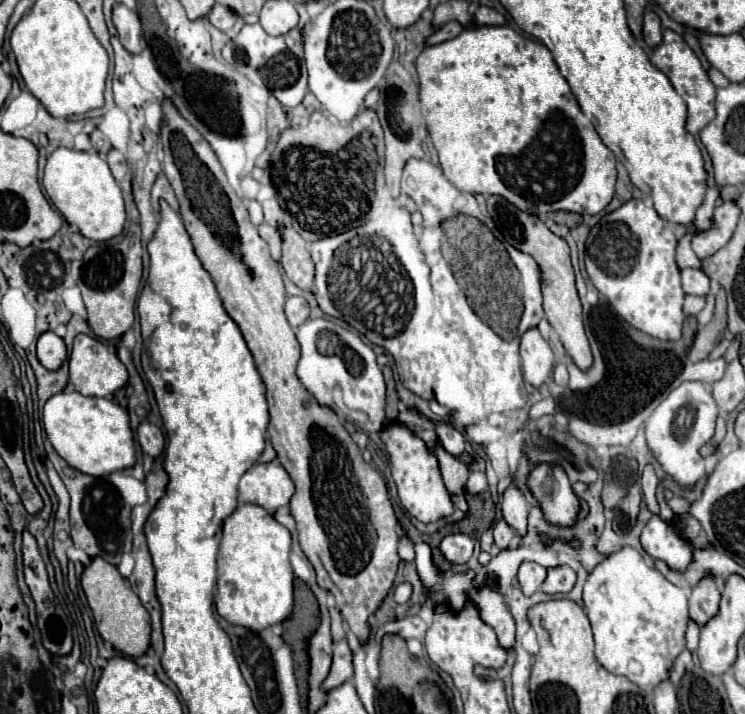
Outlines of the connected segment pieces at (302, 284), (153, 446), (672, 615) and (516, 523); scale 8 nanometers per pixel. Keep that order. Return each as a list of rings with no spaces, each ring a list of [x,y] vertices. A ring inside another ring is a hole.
[[[286,226],[282,230],[282,260],[280,266],[284,268],[286,276],[302,290],[312,288],[314,280],[314,264],[310,260],[308,242],[292,228]]]
[[[142,422],[138,426],[138,442],[140,442],[144,454],[148,454],[152,458],[160,456],[164,450],[164,434],[158,426],[154,426],[150,422]]]
[[[630,546],[610,554],[602,560],[590,574],[584,584],[584,606],[588,608],[588,618],[596,642],[598,662],[612,674],[622,674],[642,690],[652,692],[658,682],[668,678],[674,658],[684,650],[684,632],[688,622],[688,598],[684,588],[668,582],[656,568],[646,566],[644,558]]]
[[[510,486],[502,496],[502,518],[508,522],[508,526],[518,534],[526,536],[526,516],[528,516],[528,504],[524,500],[524,494]]]

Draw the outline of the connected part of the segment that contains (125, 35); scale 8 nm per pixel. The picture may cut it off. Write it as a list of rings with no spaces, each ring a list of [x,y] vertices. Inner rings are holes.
[[[118,4],[112,10],[112,22],[118,30],[122,46],[132,54],[140,54],[142,52],[142,26],[140,26],[138,14]]]

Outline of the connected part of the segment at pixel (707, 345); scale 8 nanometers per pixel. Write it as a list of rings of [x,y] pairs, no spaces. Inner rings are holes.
[[[720,290],[716,294],[716,312],[710,324],[702,326],[696,334],[696,340],[688,352],[688,358],[692,362],[700,362],[706,360],[708,354],[714,350],[714,346],[720,342],[722,334],[726,330],[726,292]]]

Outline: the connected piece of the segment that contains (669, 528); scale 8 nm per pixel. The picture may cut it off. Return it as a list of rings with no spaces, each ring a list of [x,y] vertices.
[[[658,516],[650,518],[650,522],[642,530],[642,546],[654,560],[664,560],[674,570],[684,570],[690,556],[688,542],[678,534],[674,522],[664,522]]]

